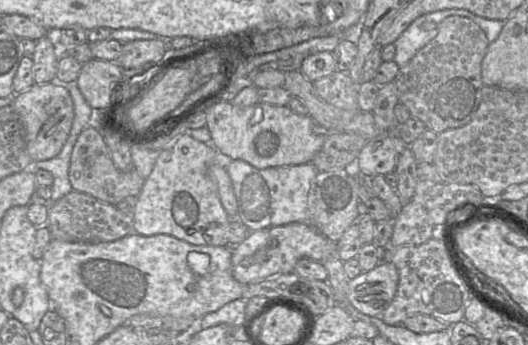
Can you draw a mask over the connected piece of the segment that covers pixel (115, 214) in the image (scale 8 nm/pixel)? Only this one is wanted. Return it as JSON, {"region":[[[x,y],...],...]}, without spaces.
{"region":[[[74,190],[52,203],[46,226],[52,239],[65,242],[111,242],[134,232],[133,215],[127,215],[115,205],[103,203],[90,195]]]}

